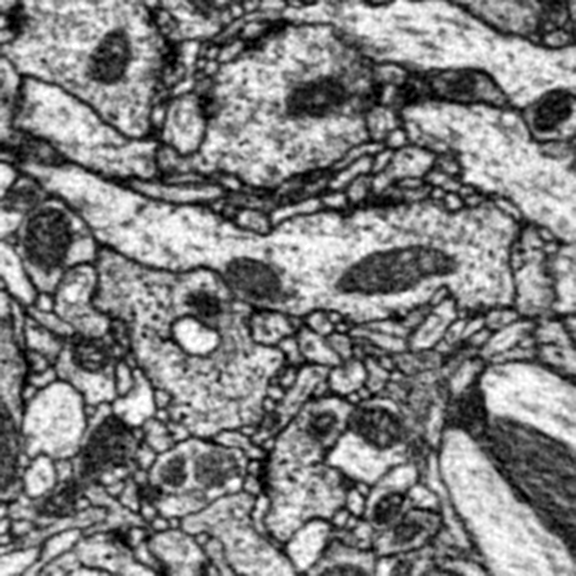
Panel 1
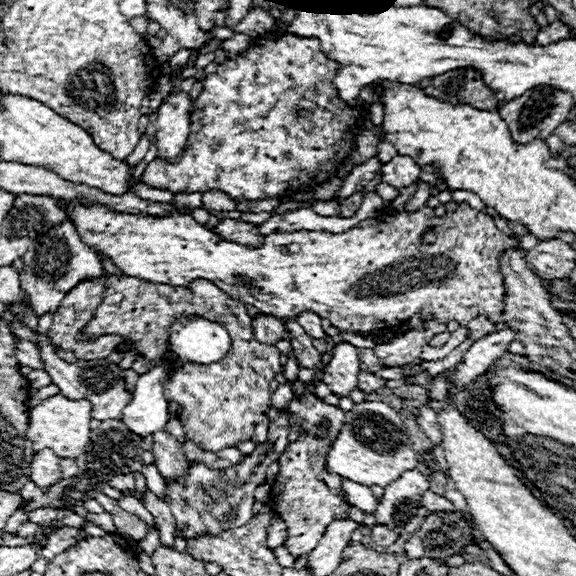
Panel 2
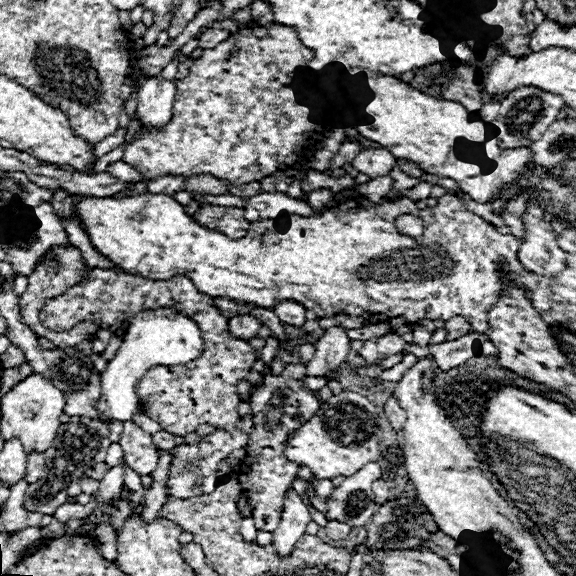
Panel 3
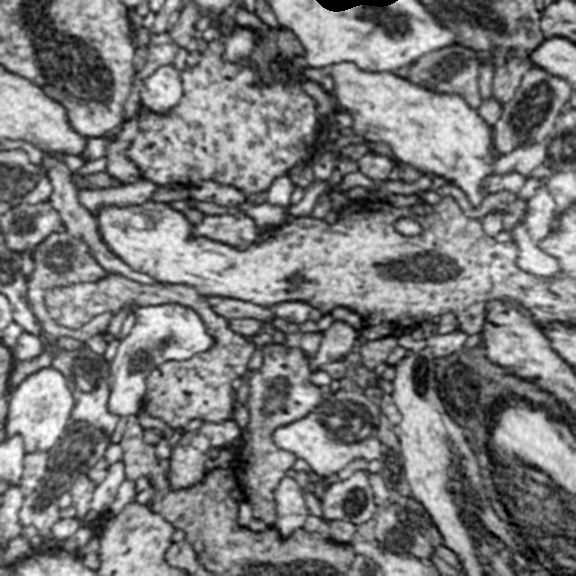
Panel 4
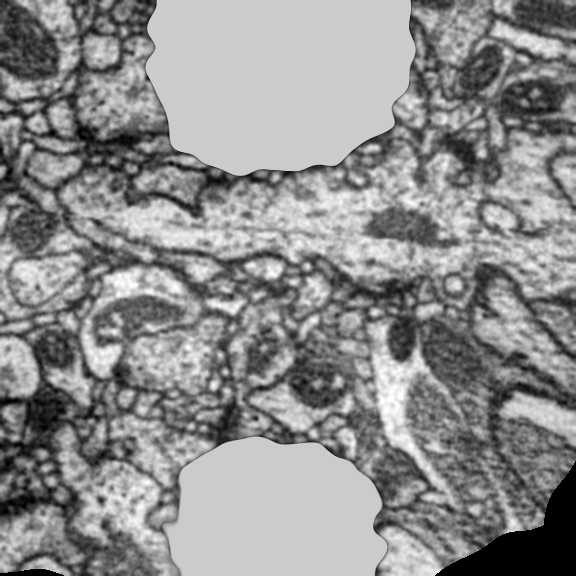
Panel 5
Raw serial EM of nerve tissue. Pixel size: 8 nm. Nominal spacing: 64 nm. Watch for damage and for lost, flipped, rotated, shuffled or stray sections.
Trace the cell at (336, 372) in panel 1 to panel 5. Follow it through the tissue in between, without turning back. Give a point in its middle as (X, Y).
(315, 294)

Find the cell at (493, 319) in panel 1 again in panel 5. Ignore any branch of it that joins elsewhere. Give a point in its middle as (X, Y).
(425, 291)

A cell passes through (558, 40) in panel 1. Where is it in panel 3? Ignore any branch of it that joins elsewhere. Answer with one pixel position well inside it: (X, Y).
(550, 34)

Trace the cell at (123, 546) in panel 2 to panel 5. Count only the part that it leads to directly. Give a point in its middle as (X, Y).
(1, 543)

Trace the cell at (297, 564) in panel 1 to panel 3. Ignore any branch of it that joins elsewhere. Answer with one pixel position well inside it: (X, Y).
(295, 516)

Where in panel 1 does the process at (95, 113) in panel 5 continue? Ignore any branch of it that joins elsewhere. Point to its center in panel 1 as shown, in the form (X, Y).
(295, 103)

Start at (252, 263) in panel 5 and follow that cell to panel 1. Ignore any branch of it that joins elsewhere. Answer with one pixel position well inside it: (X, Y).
(318, 320)

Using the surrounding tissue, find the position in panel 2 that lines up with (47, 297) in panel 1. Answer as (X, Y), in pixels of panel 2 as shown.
(48, 327)

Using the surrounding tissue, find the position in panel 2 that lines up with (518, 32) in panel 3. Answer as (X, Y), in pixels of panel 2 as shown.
(532, 27)

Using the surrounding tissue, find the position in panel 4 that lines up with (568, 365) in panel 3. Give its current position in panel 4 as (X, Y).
(556, 351)

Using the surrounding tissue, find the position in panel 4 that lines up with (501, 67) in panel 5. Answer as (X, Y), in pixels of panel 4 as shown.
(555, 101)

